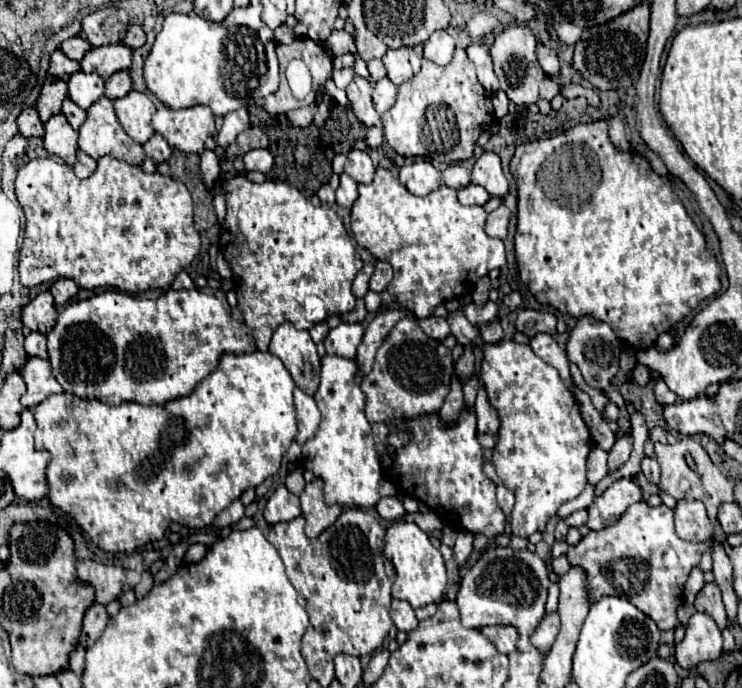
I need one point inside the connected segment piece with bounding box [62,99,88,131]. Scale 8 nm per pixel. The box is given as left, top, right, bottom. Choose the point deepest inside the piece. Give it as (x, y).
(76, 116)

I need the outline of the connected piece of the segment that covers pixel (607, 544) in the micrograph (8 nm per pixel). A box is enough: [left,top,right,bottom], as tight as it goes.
[566,501,708,631]

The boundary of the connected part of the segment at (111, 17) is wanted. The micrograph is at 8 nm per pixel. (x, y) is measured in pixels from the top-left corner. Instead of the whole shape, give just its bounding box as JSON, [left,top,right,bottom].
[82,7,128,47]

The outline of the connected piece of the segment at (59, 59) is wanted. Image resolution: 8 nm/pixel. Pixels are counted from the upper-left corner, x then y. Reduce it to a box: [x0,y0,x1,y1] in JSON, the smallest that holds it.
[48,51,80,81]

